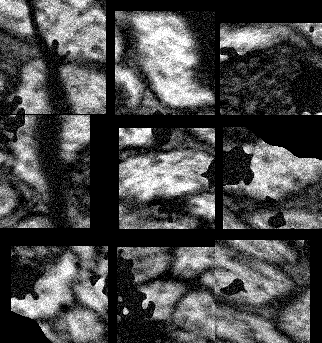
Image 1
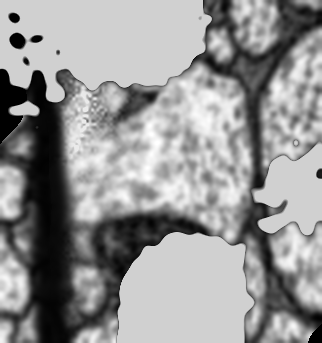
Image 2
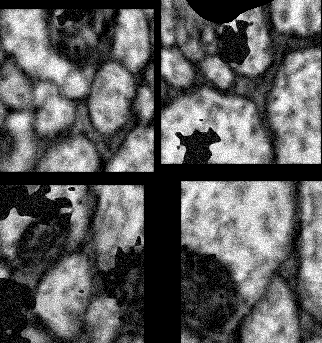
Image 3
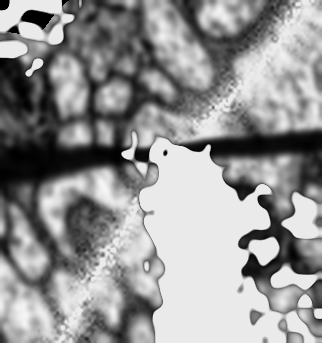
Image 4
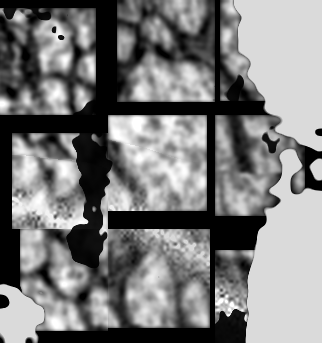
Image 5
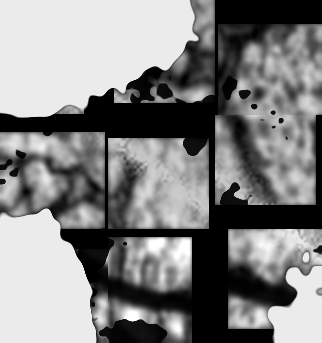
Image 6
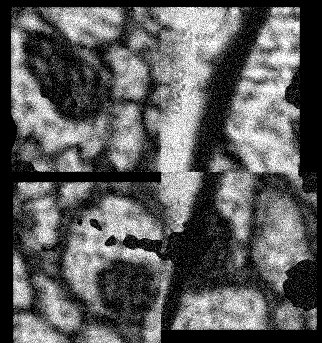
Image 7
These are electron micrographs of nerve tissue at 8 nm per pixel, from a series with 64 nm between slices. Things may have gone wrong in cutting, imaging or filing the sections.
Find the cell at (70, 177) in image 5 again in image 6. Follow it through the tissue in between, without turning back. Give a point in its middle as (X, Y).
(45, 186)

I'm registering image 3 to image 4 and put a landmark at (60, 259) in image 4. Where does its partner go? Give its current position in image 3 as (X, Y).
(0, 255)

